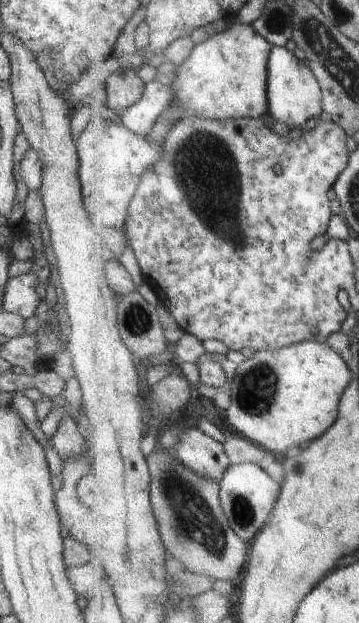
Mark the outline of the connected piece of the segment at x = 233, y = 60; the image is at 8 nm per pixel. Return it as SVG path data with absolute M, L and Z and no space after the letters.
M230 21L226 30L198 44L186 64L177 70L174 90L184 107L182 119L188 116L228 118L261 118L270 113L270 56L273 43L258 32L254 23Z

